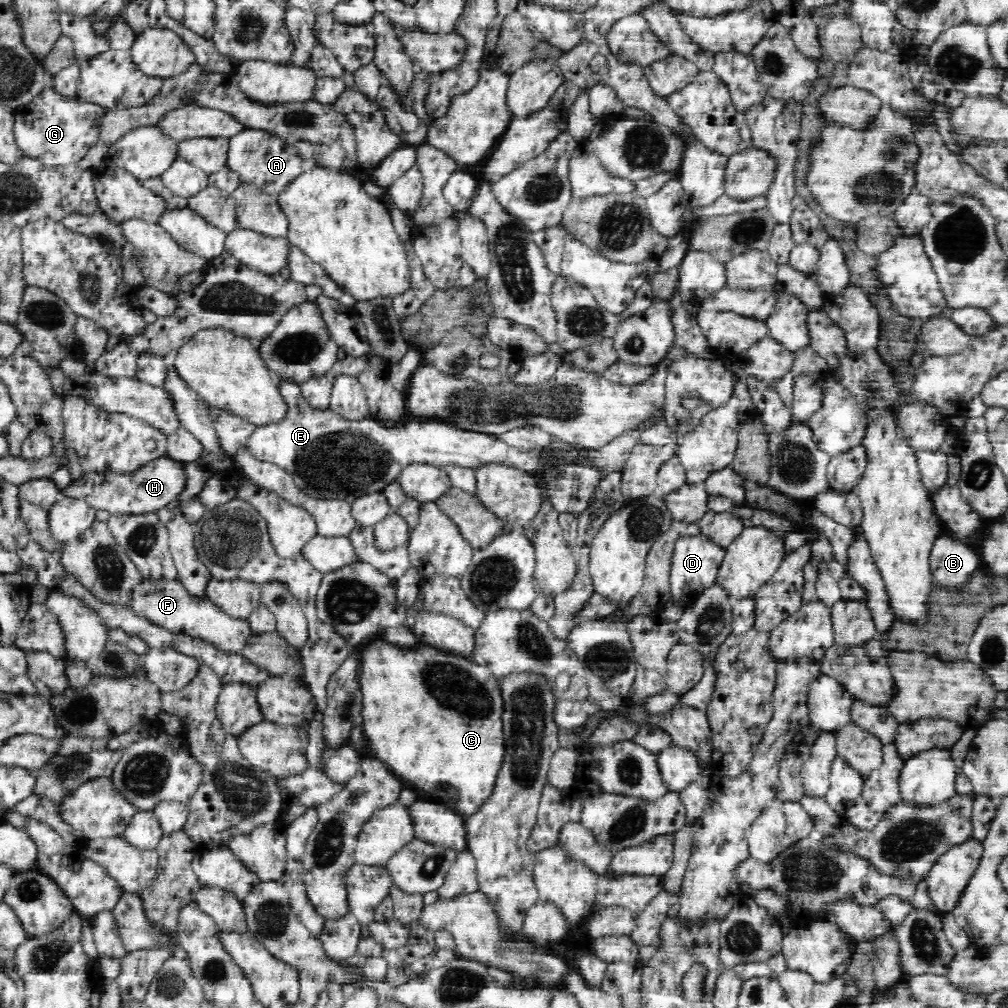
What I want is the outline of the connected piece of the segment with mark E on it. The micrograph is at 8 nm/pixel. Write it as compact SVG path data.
M286 382L279 388L279 393L286 403L286 412L280 420L272 420L265 425L259 425L248 440L247 446L260 460L272 462L289 472L294 482L310 496L324 500L342 499L352 504L357 498L370 493L382 493L385 486L395 482L402 466L412 463L433 464L442 467L444 464L456 464L466 468L475 468L490 460L505 460L531 474L538 470L537 454L519 452L504 442L499 442L491 434L468 431L458 428L445 420L433 417L407 417L396 422L387 422L376 418L361 421L344 420L331 408L325 411L316 410L302 396L301 388L296 384Z

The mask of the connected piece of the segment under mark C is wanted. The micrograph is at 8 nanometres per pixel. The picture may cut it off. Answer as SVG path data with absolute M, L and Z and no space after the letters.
M381 640L366 643L363 645L361 693L364 736L370 743L369 756L387 765L402 782L410 782L412 790L422 790L426 797L434 794L434 802L436 798L446 798L443 806L463 819L476 816L494 796L506 756L502 720L505 702L500 690L501 682L488 667L477 665L464 656L420 643L418 648L412 649Z

